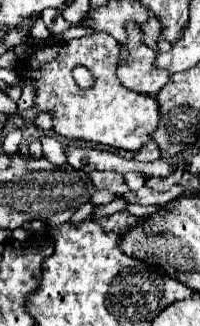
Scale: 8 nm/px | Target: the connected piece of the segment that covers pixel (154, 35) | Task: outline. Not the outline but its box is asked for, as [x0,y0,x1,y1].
[141,18,161,52]

